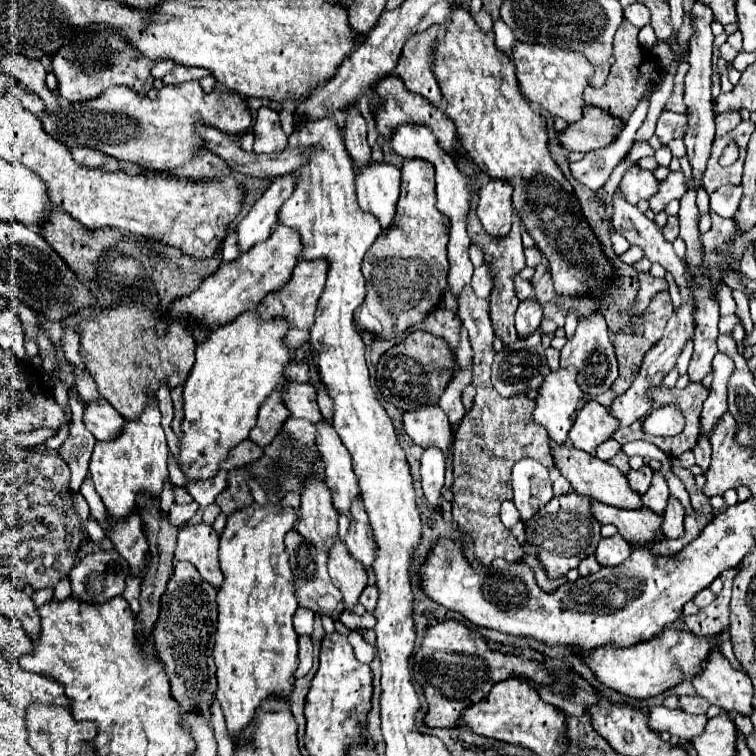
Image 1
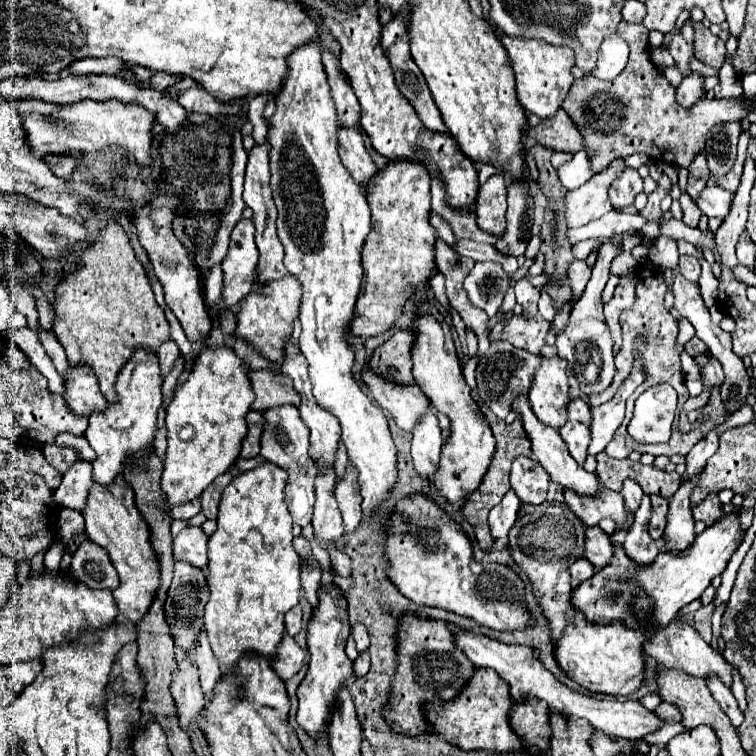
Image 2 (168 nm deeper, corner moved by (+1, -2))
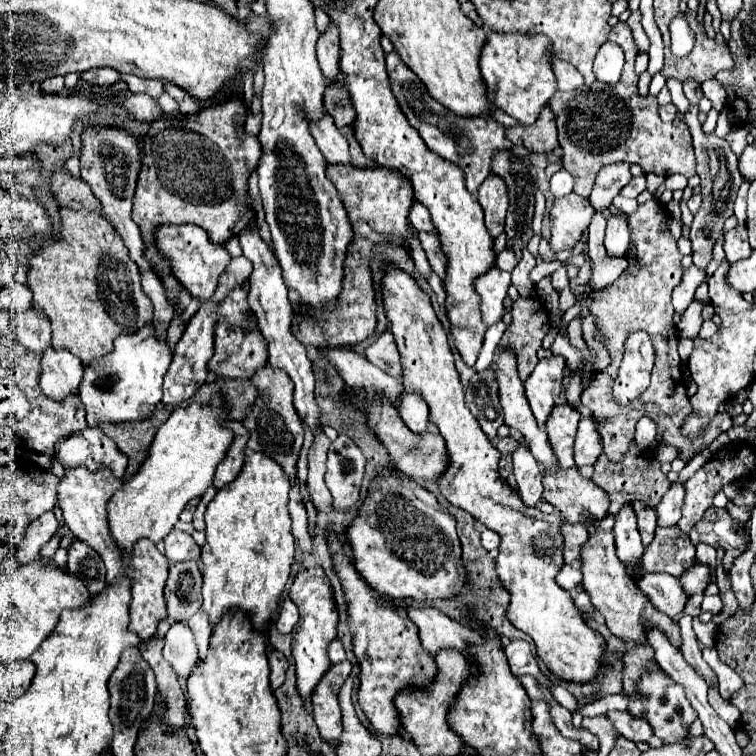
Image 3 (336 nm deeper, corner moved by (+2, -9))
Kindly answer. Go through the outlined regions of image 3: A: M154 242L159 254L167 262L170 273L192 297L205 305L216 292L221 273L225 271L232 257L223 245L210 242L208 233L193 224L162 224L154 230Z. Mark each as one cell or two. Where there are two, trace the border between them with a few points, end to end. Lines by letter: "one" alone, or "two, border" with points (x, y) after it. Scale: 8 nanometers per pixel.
A: one

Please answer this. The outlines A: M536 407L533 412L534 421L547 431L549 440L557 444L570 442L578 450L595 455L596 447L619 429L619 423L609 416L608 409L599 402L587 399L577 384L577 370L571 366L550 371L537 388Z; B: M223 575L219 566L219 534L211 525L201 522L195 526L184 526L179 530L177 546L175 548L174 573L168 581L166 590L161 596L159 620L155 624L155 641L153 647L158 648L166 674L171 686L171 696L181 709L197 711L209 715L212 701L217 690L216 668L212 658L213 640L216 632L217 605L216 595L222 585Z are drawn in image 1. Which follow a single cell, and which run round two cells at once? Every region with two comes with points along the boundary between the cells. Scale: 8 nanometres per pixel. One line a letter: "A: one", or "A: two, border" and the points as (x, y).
A: two, border (587, 399), (576, 413), (575, 419), (567, 433), (570, 441)
B: two, border (175, 561), (189, 561), (216, 588)

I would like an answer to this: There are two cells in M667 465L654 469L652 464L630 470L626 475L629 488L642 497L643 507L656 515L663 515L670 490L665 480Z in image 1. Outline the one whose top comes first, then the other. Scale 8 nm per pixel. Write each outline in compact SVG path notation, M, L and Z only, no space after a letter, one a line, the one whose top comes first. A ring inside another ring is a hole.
M652 464L644 465L643 468L630 470L626 475L629 488L640 497L650 489L654 468Z
M667 465L654 469L650 489L642 497L643 507L656 515L663 515L668 501L670 490L665 480L665 473L669 470Z

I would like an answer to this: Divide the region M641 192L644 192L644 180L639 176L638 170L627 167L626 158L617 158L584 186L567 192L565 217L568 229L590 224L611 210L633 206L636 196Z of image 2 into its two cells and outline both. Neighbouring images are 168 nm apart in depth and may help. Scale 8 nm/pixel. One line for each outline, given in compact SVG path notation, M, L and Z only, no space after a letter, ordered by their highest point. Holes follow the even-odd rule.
M617 158L584 186L567 192L565 217L568 229L583 227L614 210L608 190L626 168L626 158Z
M627 167L626 170L615 178L608 190L613 209L633 206L637 195L644 192L644 180L639 176L638 170Z

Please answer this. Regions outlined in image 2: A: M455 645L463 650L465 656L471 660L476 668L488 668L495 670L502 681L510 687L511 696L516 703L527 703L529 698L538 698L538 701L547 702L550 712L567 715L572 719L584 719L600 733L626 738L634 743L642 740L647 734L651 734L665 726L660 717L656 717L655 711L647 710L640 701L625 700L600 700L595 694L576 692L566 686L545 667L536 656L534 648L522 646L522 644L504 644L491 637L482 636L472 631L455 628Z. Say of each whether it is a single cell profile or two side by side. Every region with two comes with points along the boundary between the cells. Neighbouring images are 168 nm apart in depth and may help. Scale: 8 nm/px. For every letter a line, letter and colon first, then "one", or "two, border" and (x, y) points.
A: one

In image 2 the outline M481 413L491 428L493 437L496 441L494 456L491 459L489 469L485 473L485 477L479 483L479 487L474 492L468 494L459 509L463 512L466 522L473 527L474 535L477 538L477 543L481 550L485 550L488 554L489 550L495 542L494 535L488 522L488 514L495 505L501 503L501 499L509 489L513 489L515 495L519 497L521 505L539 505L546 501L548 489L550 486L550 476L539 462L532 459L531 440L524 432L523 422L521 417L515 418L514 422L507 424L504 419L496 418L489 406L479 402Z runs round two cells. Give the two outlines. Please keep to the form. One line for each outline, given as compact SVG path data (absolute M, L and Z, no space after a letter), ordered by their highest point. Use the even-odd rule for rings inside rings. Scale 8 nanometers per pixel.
M479 402L479 405L481 413L485 415L493 437L495 438L496 448L489 469L487 469L485 477L479 483L479 487L476 488L474 492L471 492L471 494L468 494L467 499L459 506L459 509L463 512L462 514L465 516L466 522L469 522L473 527L475 531L474 535L477 538L476 541L479 543L478 545L481 547L481 550L485 550L488 554L494 544L493 542L495 542L494 535L491 534L489 527L488 514L491 508L501 503L503 496L511 489L510 470L515 459L519 458L519 456L532 457L533 450L531 440L529 440L527 432L524 432L521 417L517 417L514 422L507 424L504 419L496 418L493 411L489 409L489 406L484 405L482 402Z
M519 456L510 470L510 486L521 505L539 505L546 501L550 476L532 457Z

